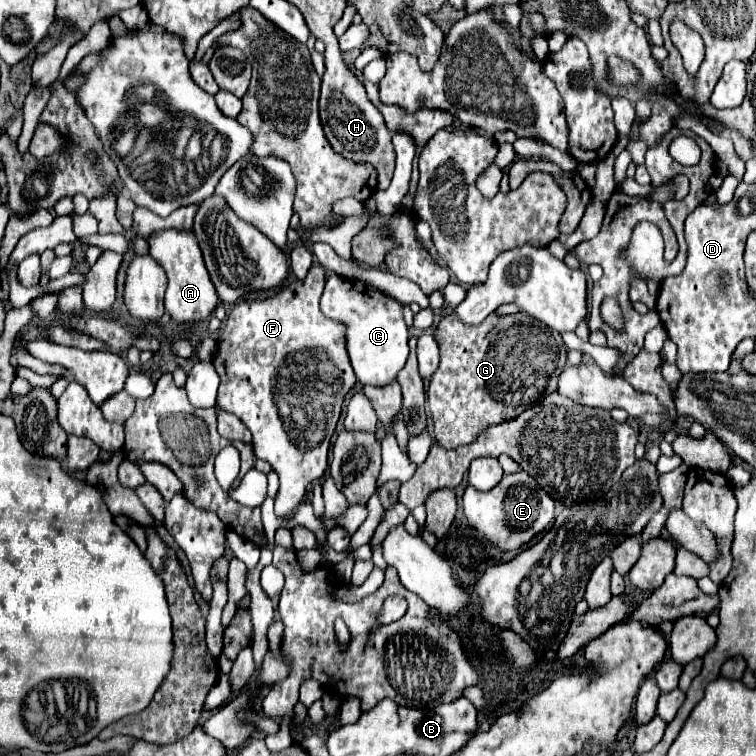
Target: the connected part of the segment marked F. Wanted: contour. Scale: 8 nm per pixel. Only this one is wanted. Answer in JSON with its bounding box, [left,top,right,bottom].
[217,263,357,519]

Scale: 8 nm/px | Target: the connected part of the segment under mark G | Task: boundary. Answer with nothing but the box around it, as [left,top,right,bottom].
[427,313,567,449]

